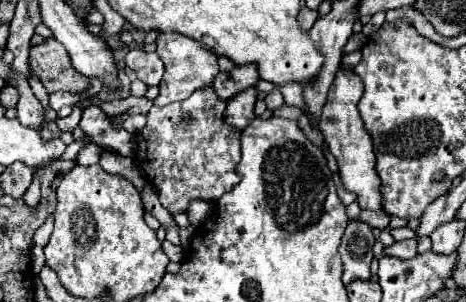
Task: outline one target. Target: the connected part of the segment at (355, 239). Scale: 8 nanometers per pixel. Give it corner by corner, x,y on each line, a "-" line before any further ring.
350,220
348,228
342,236
340,256
344,264
342,282
348,286
352,280
368,280
370,278
370,262
374,258
372,246
376,238
372,236
372,228
364,222

